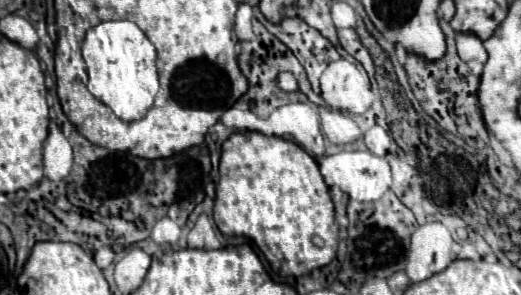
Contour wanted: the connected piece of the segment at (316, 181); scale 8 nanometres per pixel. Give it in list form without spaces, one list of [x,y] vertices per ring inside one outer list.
[[[234,132],[222,144],[220,180],[216,184],[214,220],[226,236],[248,236],[268,258],[272,270],[280,276],[302,276],[334,260],[338,234],[334,230],[334,202],[320,174],[316,160],[292,140],[266,136],[260,132]]]

